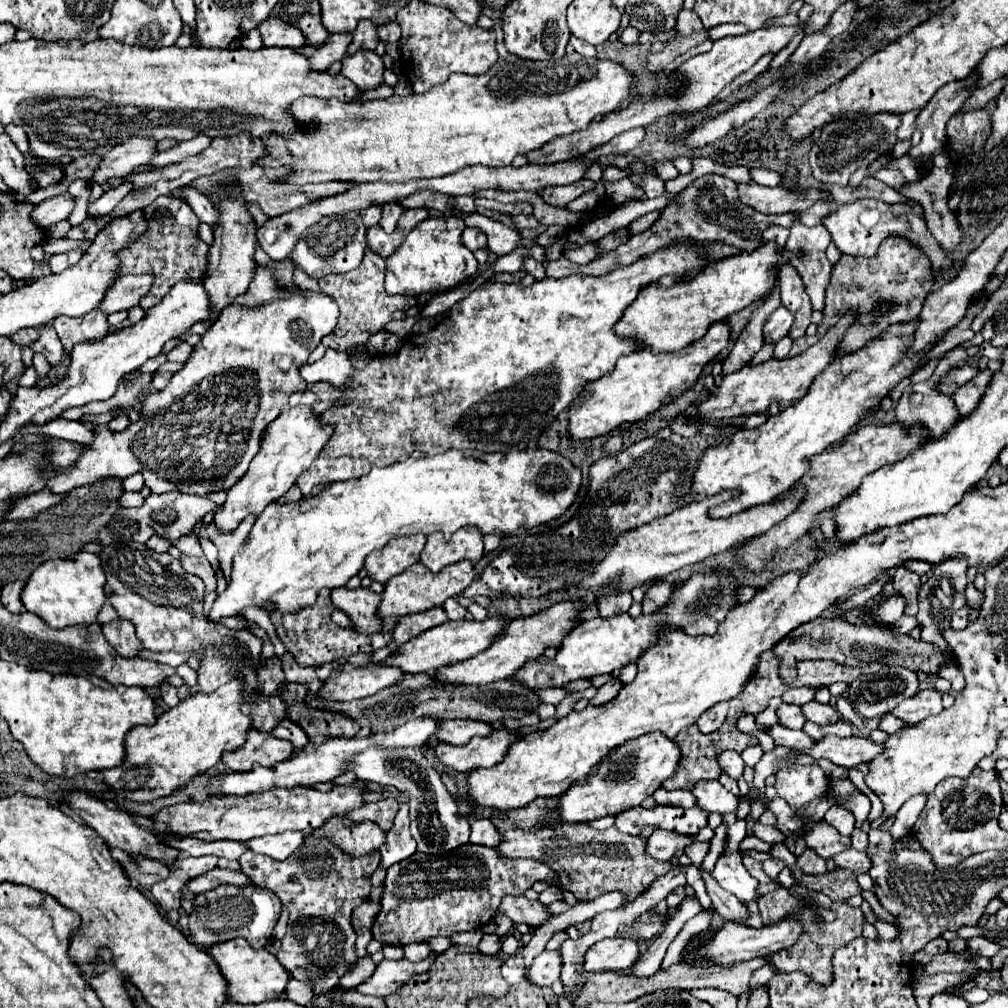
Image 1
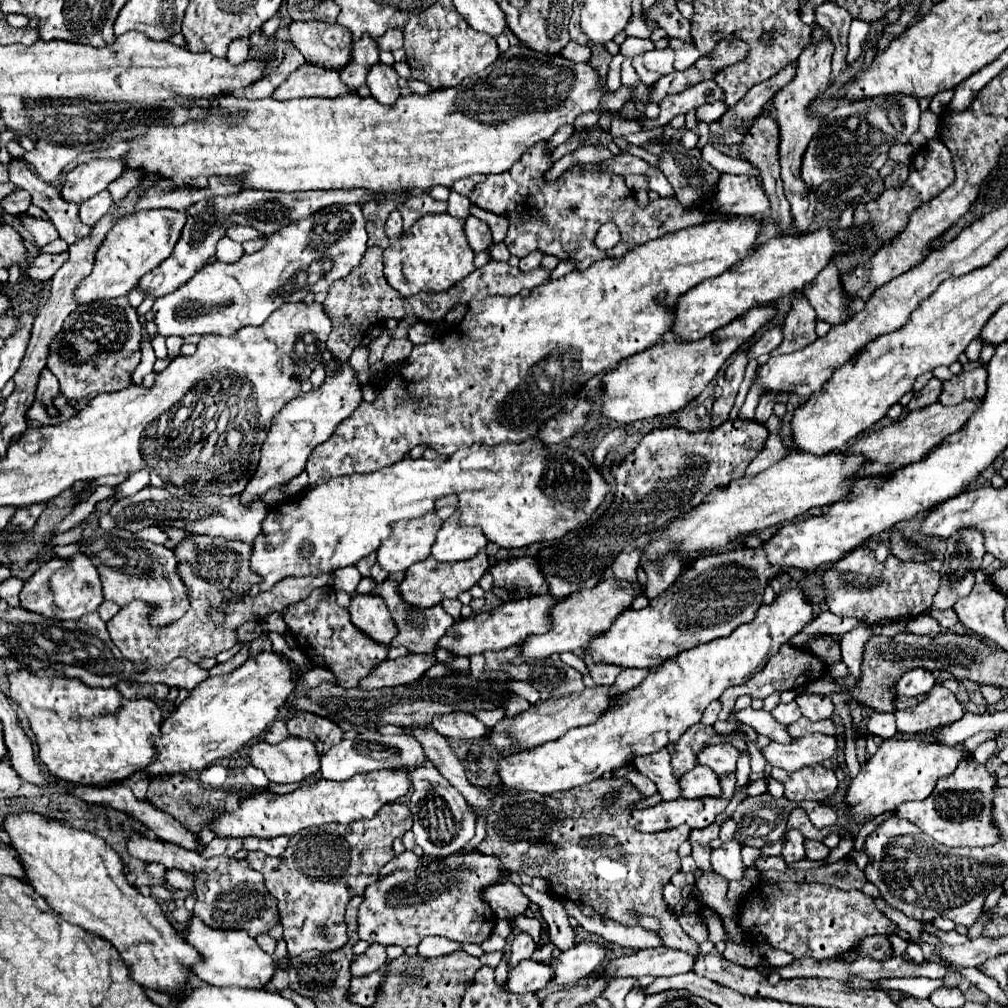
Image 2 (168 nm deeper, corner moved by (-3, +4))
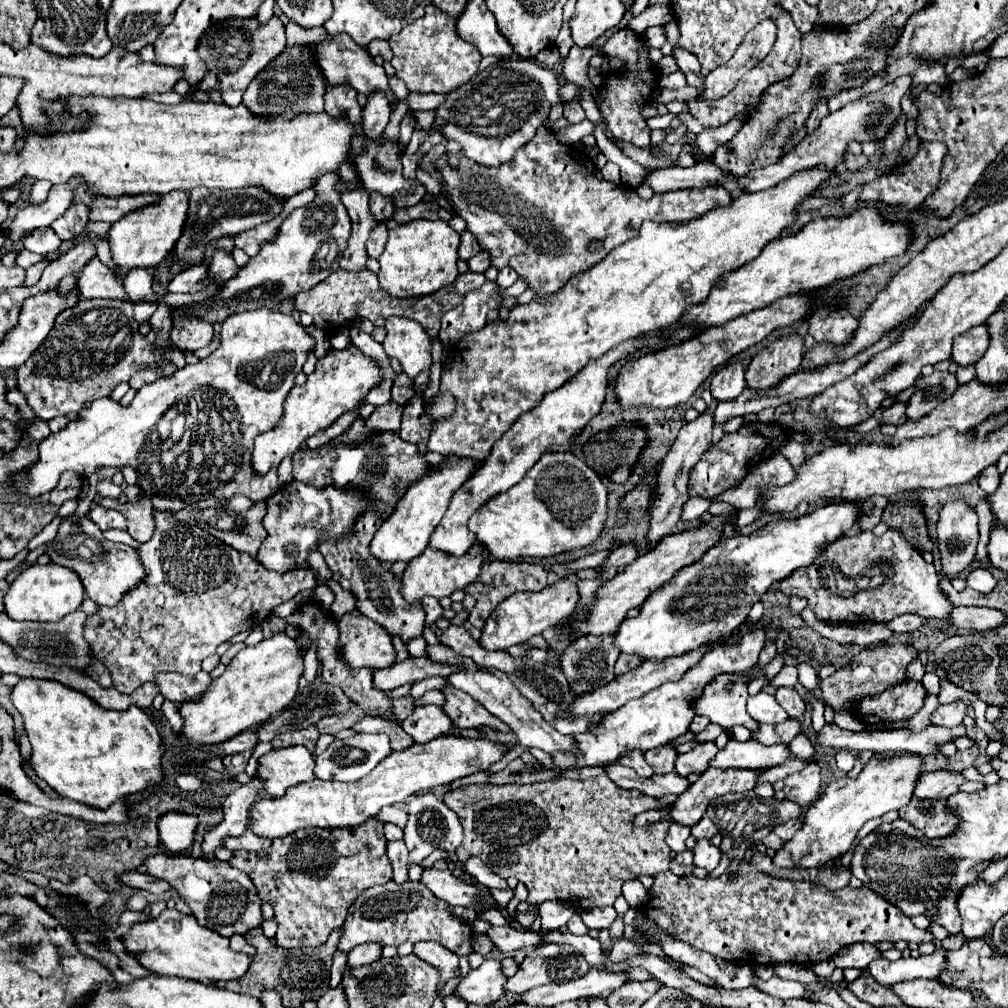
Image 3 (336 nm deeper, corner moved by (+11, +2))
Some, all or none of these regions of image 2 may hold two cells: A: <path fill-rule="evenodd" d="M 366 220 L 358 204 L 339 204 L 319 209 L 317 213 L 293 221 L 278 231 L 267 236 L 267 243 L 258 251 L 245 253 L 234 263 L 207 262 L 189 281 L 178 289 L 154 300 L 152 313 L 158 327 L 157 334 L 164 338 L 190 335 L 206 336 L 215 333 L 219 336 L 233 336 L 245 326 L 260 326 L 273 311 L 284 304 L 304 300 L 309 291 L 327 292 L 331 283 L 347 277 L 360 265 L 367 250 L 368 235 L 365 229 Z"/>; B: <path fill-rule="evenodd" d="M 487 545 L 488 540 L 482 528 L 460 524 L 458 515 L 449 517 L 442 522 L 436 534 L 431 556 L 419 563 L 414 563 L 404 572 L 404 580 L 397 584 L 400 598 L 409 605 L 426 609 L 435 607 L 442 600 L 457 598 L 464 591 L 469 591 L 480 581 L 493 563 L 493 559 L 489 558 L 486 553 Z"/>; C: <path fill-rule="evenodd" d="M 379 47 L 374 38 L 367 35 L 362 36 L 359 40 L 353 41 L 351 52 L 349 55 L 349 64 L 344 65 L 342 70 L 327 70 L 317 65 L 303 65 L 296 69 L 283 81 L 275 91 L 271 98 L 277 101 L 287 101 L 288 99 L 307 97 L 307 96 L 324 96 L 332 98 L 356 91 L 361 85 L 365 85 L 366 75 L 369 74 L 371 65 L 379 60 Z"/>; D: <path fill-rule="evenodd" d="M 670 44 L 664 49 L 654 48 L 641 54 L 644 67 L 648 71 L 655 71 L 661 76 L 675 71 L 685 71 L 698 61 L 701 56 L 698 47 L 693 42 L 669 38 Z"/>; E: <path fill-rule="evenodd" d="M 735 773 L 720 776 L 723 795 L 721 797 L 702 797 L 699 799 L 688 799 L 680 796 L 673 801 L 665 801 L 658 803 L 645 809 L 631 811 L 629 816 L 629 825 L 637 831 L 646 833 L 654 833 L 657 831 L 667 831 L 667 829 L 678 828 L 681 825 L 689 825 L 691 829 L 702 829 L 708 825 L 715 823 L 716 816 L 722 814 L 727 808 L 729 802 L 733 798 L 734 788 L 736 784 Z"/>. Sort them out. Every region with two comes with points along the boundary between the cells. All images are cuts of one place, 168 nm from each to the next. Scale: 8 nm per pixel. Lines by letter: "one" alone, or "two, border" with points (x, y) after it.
A: one
B: two, border (485, 548), (481, 548), (470, 558), (450, 562), (440, 561), (431, 556)
C: two, border (339, 70), (338, 73), (341, 80), (353, 91)
D: two, border (669, 44), (675, 53), (672, 63), (674, 69)
E: one

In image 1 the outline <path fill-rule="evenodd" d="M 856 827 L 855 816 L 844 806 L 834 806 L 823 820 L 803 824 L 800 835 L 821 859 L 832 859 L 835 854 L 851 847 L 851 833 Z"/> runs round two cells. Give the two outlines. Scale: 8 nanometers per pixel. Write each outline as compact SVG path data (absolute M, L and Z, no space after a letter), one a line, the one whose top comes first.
M834 806L825 813L823 820L835 827L843 836L851 836L853 829L856 827L855 816L844 806Z
M824 820L804 823L800 835L808 847L824 860L832 859L835 854L851 847L850 836L843 836Z

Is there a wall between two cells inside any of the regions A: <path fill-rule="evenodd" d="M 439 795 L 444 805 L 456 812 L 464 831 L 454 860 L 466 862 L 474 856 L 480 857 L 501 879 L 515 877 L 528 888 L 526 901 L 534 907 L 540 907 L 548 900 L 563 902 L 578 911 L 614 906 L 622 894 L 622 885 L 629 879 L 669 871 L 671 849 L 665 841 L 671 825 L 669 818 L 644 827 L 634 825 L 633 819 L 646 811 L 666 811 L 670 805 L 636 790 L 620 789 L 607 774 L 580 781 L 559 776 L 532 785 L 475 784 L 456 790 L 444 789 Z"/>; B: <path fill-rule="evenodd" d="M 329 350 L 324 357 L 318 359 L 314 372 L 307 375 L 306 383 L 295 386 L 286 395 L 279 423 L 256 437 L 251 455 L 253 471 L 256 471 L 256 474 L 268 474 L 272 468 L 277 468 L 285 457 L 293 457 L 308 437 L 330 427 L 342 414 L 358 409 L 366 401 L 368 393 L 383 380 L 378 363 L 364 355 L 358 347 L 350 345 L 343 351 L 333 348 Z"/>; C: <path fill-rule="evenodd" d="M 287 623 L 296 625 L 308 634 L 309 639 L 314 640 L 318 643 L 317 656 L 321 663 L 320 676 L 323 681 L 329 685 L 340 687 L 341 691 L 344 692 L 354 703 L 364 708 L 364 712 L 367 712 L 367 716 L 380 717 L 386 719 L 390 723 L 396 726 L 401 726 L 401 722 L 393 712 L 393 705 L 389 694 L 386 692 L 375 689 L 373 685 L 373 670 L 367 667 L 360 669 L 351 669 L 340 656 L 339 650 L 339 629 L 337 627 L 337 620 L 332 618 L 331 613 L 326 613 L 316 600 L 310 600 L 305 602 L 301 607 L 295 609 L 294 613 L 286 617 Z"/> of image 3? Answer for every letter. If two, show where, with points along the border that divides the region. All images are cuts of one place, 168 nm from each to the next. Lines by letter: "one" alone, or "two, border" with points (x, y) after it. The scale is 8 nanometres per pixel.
A: one
B: one
C: one

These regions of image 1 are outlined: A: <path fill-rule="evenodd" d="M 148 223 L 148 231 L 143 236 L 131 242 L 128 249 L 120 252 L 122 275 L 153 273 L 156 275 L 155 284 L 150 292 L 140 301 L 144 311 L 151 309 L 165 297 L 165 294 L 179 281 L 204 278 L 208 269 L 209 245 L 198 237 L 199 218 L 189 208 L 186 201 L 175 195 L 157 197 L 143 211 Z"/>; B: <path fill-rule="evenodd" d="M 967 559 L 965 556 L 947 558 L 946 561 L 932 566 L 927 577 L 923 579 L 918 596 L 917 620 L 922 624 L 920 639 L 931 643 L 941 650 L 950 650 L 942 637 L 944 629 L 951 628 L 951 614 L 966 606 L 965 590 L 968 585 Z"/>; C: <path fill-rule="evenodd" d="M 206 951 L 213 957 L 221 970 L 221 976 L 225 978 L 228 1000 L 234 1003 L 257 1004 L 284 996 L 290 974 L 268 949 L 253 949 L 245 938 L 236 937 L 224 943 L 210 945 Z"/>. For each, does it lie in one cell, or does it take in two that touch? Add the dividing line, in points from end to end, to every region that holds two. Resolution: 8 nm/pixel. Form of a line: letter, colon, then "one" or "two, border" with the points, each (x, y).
A: one
B: one
C: one

